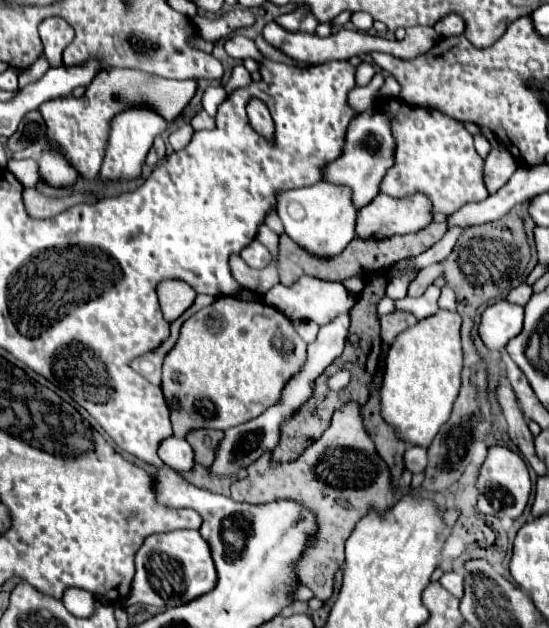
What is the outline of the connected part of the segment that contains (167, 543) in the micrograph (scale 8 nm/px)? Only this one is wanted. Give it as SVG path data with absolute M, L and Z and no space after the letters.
M175 529L149 535L135 555L135 567L137 573L125 605L143 603L155 607L175 607L211 591L217 583L209 545L199 531L193 529Z

